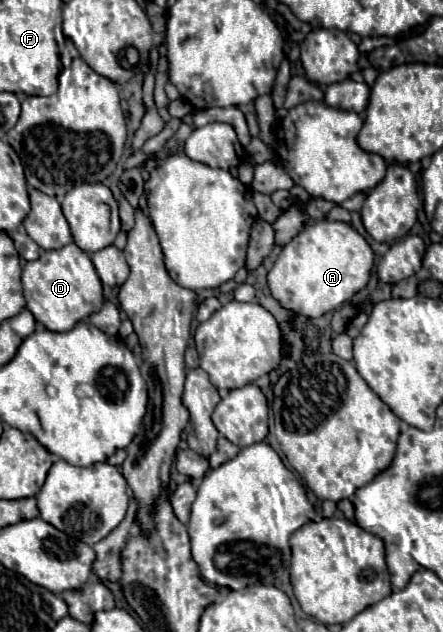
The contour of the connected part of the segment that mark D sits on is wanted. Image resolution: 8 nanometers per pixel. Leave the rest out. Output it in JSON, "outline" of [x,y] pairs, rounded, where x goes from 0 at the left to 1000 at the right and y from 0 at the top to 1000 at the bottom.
{"outline":[[[156,384],[124,397],[97,397],[88,410],[52,419],[52,464],[61,489],[79,508],[97,511],[111,524],[156,524],[169,511],[196,505],[233,483],[233,451],[210,429],[210,416],[192,397]]]}

